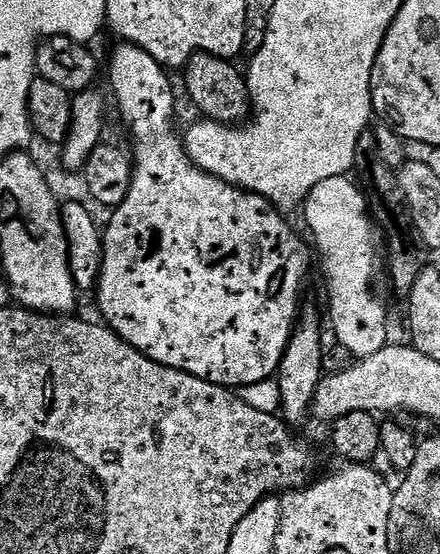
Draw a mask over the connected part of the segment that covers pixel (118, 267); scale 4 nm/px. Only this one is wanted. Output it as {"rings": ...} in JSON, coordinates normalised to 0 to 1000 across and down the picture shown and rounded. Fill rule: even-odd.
{"rings":[[[273,78],[245,110],[245,146],[255,152],[255,168],[264,173],[264,190],[300,238],[305,269],[305,303],[300,336],[277,359],[277,366],[252,379],[255,394],[245,399],[245,413],[232,421],[232,462],[227,468],[227,565],[248,594],[261,597],[295,626],[323,634],[343,652],[368,655],[377,662],[395,662],[441,677],[450,684],[468,684],[489,695],[539,699],[536,695],[591,695],[609,679],[625,675],[636,662],[636,650],[664,610],[664,597],[677,585],[686,565],[682,527],[691,522],[691,505],[714,478],[714,457],[702,437],[680,428],[655,408],[657,394],[627,377],[611,363],[589,356],[584,348],[564,348],[536,334],[514,330],[468,309],[459,309],[427,283],[418,269],[411,242],[400,240],[400,226],[391,217],[400,211],[400,168],[391,162],[384,126],[361,117],[323,85]]]}

